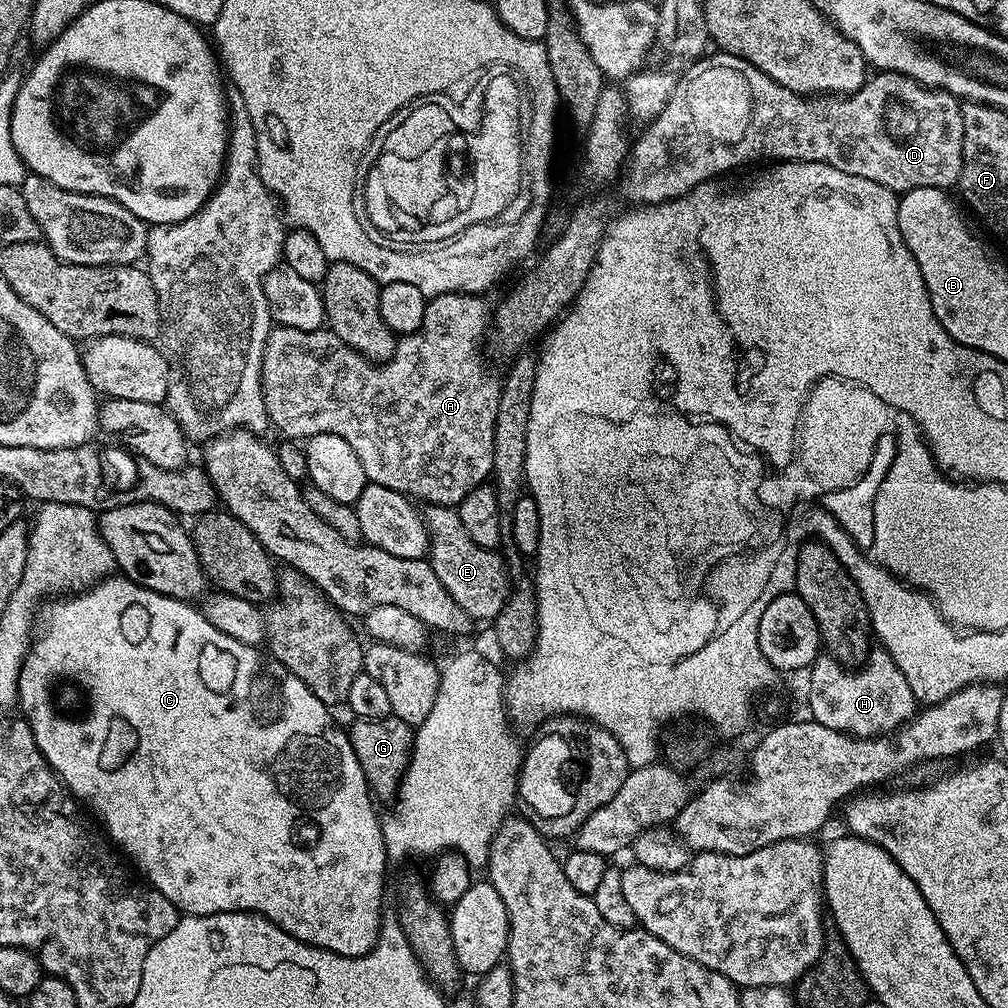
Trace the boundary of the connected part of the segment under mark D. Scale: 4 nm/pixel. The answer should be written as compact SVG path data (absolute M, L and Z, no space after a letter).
M719 50L713 51L713 56L711 54L705 54L700 57L699 60L691 61L687 65L688 68L684 73L679 73L676 76L676 85L672 87L672 93L670 94L670 98L666 102L666 106L662 106L662 110L659 114L656 115L652 119L652 121L647 125L648 128L644 133L641 134L640 137L635 137L634 147L631 149L630 155L626 160L626 167L623 169L622 177L624 176L624 181L621 182L620 188L624 191L624 196L631 202L633 205L640 206L645 204L660 204L664 200L673 200L674 198L678 198L679 196L685 196L688 192L693 192L699 184L703 184L705 182L711 181L712 176L720 176L723 172L728 172L731 168L736 168L739 164L744 164L747 160L756 160L759 156L769 156L772 159L772 162L795 162L797 160L805 160L806 162L822 162L823 164L829 164L830 166L834 166L834 170L842 170L846 174L854 174L858 178L870 178L870 182L878 182L882 186L886 186L890 191L895 192L897 194L903 194L909 192L910 190L918 190L919 188L942 188L945 190L951 189L952 187L959 185L960 183L960 175L962 174L962 162L964 159L962 158L962 114L960 113L962 104L957 97L954 97L949 94L949 92L941 92L938 88L925 88L923 84L919 84L916 80L911 80L908 76L903 76L900 72L881 72L877 71L875 73L876 77L865 79L865 82L861 88L858 89L857 92L853 92L851 94L832 94L827 98L813 98L811 96L799 96L794 90L786 90L786 86L782 86L778 82L774 82L774 78L770 78L766 73L762 70L758 70L755 68L750 62L746 62L742 58L738 58L734 54L730 54L729 52L721 52Z

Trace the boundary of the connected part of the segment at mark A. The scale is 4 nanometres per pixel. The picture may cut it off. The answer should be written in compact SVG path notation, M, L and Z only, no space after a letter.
M447 292L441 296L431 297L425 306L425 317L422 318L422 324L413 333L401 335L396 341L392 359L380 363L367 360L353 348L346 346L346 342L342 342L342 338L338 338L338 334L334 334L327 327L318 330L273 327L272 333L266 338L264 361L260 371L262 394L269 425L273 429L277 428L282 435L293 436L299 442L318 434L338 434L343 441L350 444L351 449L361 460L362 469L365 471L365 478L368 482L386 486L390 490L398 490L417 501L424 500L425 505L441 504L447 508L456 508L462 502L462 498L466 498L466 494L470 494L470 490L481 487L491 477L492 463L494 462L494 418L498 418L501 381L499 379L491 380L484 373L484 368L480 365L480 352L476 349L480 344L480 339L483 336L485 339L490 328L490 306L488 310L488 304L484 299L483 295L471 292Z

